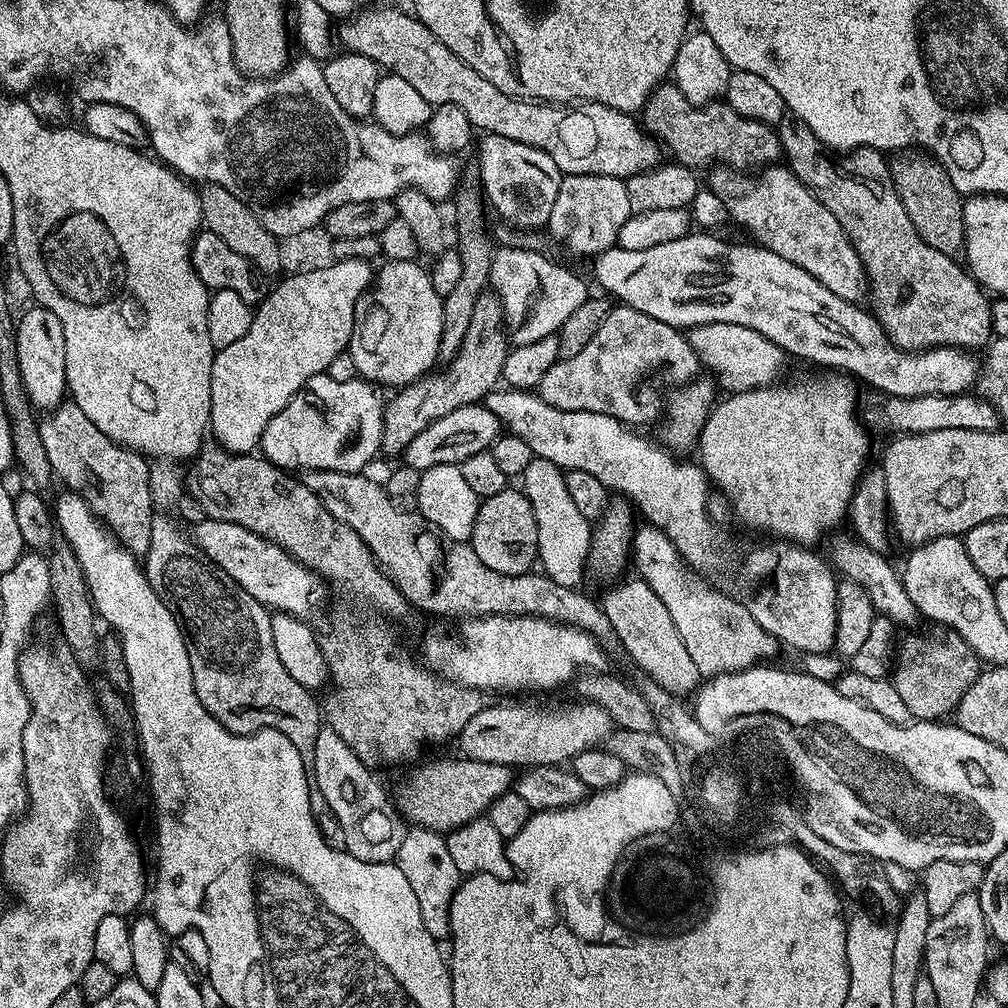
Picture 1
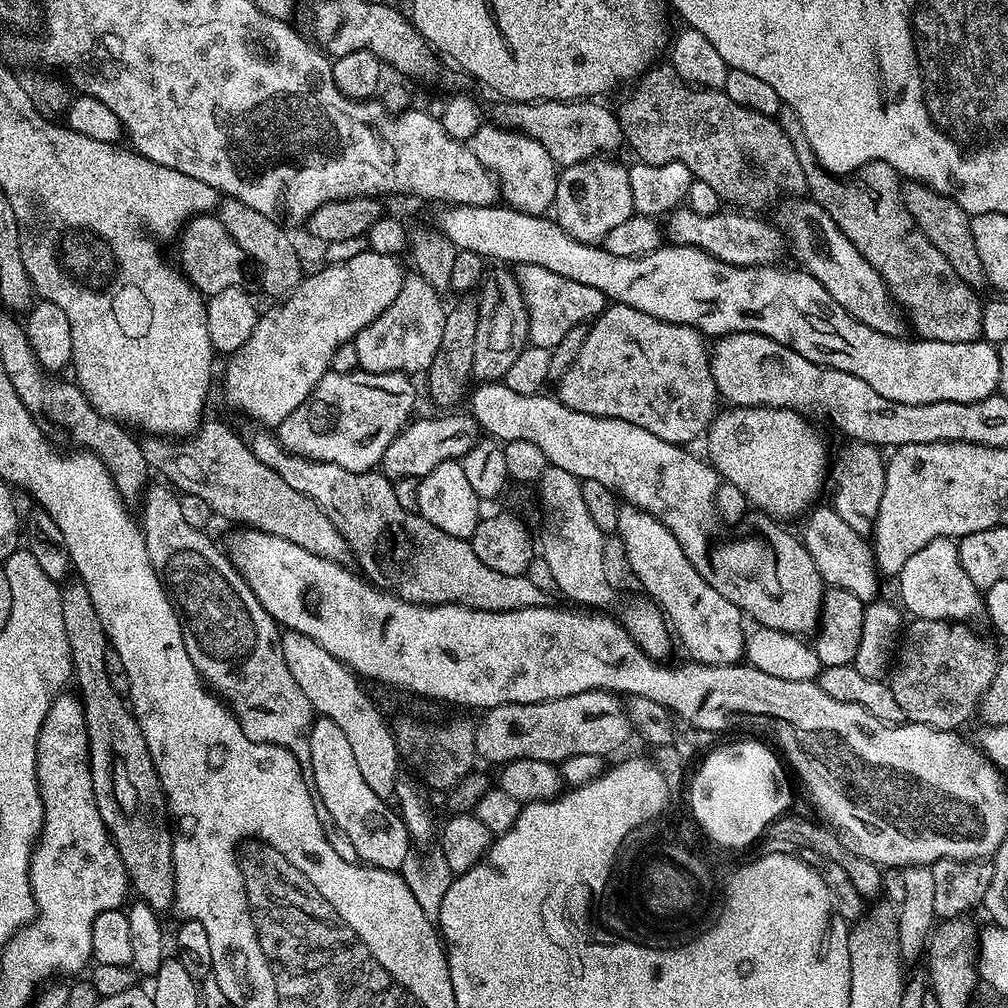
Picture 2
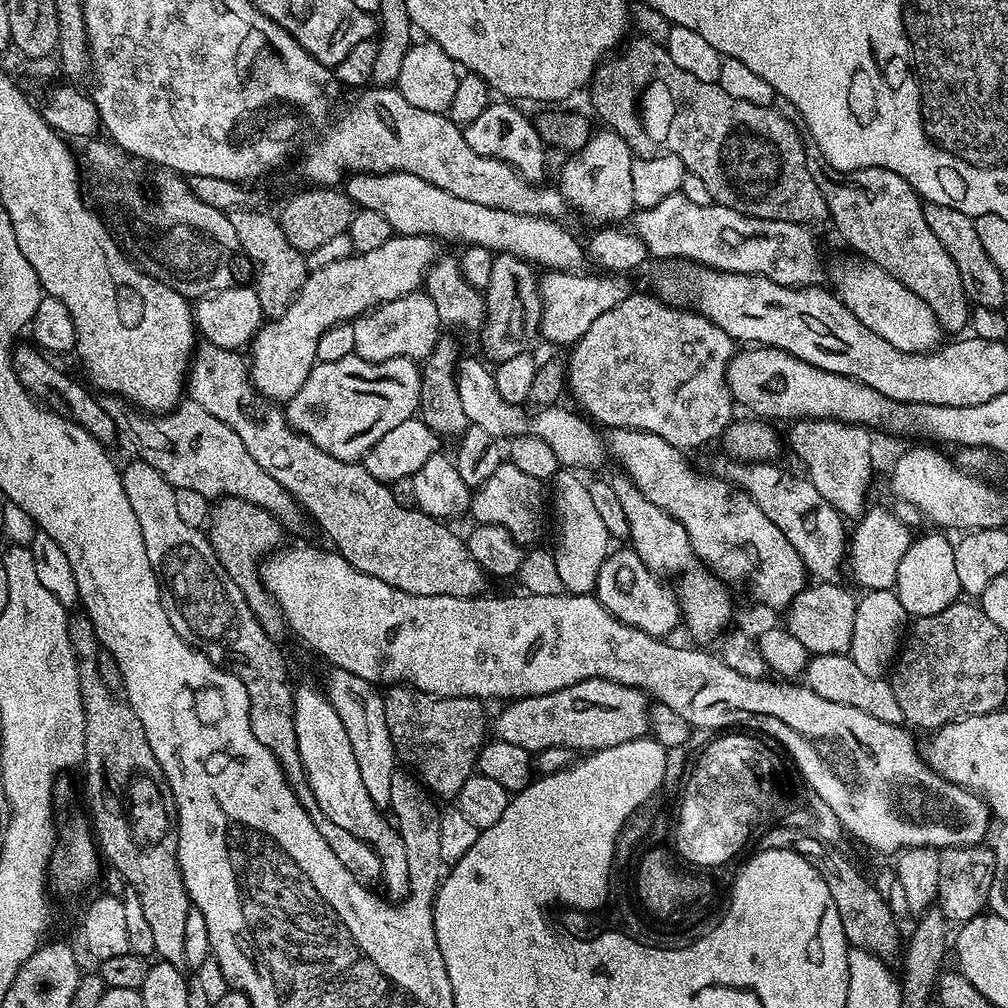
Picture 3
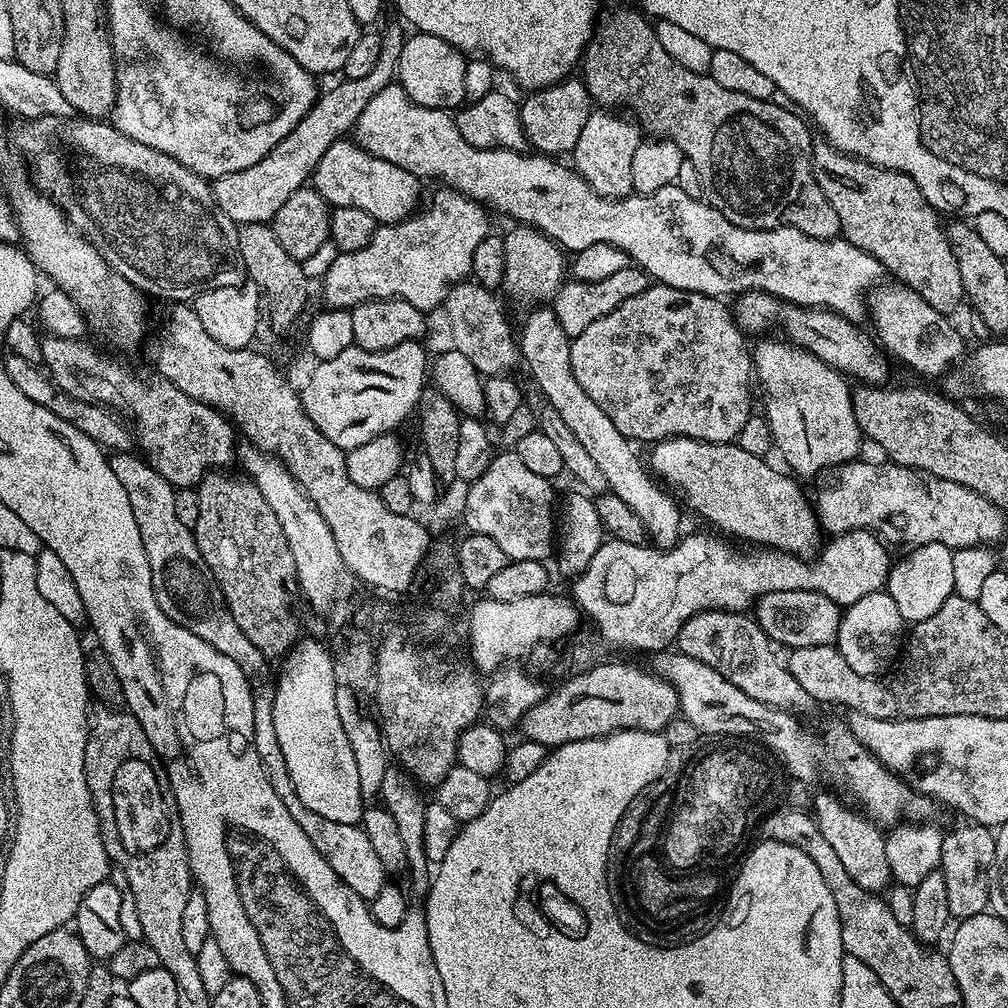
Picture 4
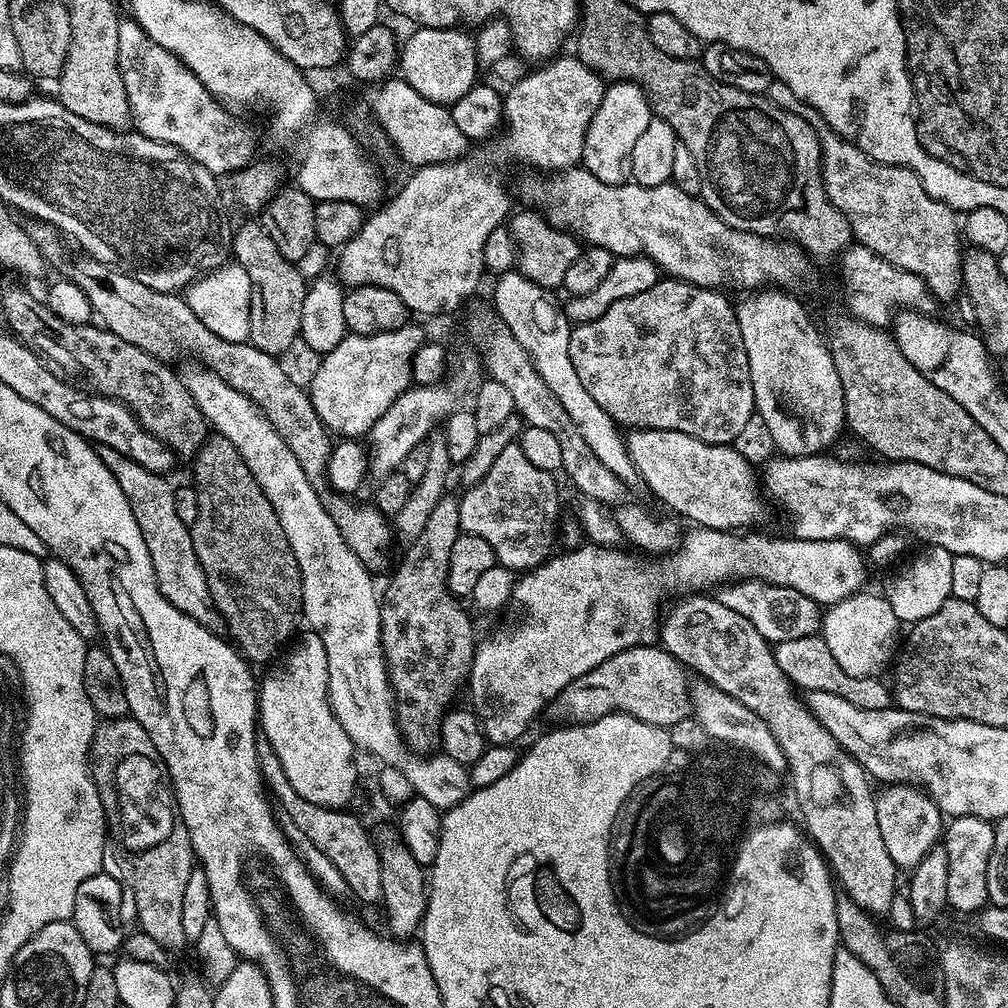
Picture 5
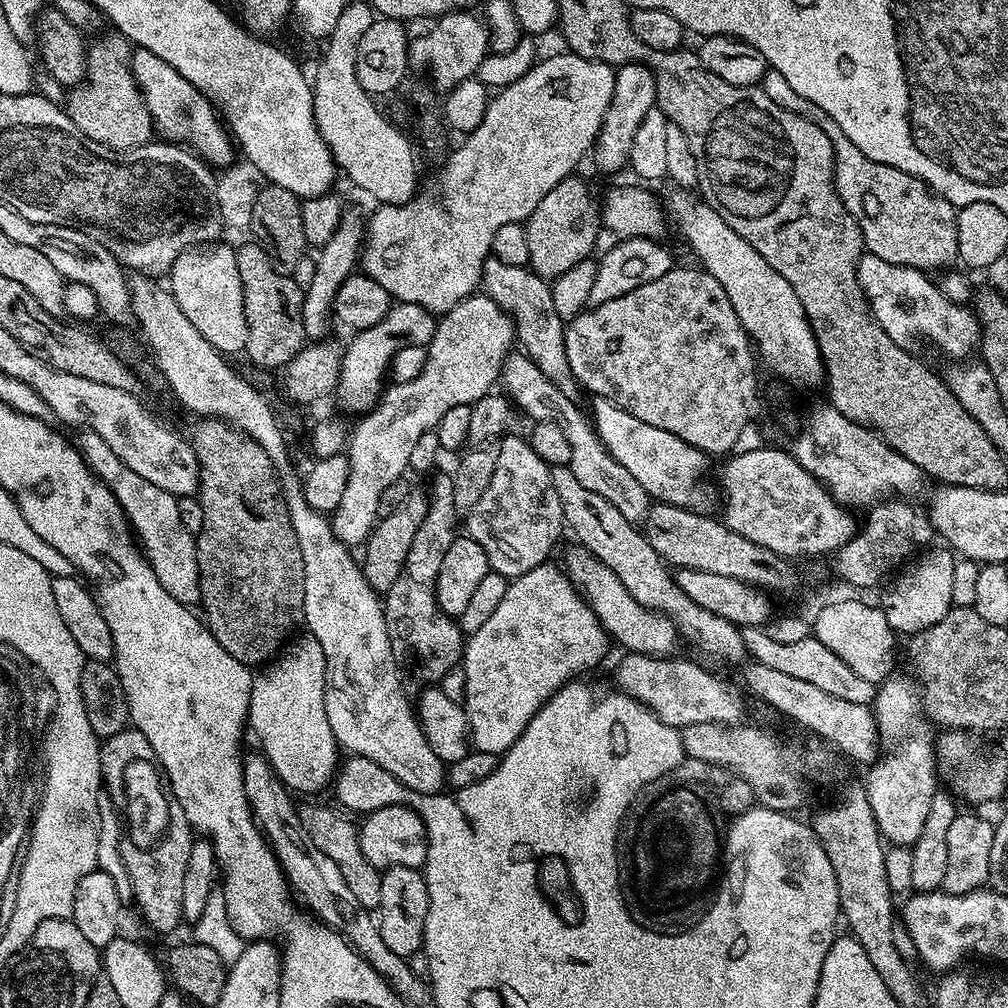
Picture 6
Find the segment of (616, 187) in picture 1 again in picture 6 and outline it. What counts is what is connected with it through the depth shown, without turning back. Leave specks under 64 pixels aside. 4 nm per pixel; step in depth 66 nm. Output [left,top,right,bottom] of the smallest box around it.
[594,64,656,172]

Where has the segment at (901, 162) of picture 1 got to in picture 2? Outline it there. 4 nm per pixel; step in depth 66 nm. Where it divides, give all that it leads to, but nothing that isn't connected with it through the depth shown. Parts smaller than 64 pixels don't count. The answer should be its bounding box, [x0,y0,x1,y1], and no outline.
[902,182,985,290]

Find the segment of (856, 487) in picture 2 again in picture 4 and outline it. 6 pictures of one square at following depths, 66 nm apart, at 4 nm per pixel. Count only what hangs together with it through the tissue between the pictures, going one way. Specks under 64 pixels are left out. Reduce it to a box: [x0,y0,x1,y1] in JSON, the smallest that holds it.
[750,338,862,478]

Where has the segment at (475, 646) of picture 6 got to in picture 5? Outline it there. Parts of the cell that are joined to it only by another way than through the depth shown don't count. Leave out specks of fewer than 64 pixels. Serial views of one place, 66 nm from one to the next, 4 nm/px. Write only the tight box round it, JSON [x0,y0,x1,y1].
[466,526,866,745]

